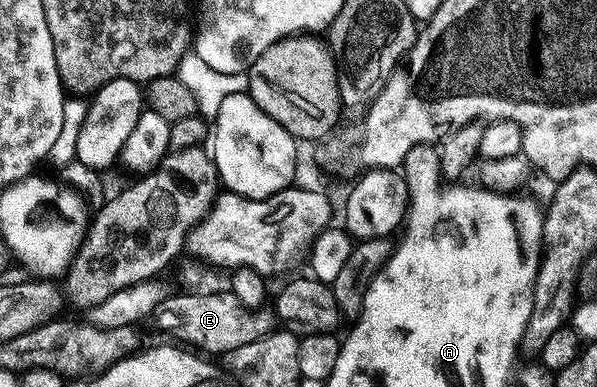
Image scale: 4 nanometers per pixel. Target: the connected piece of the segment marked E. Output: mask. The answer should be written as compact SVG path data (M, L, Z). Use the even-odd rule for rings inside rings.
M230 291L164 296L163 302L151 312L149 321L150 324L155 324L157 332L167 336L164 338L207 355L212 355L211 353L229 355L237 347L245 347L257 339L266 337L273 329L273 313L270 308L262 307L248 311Z

